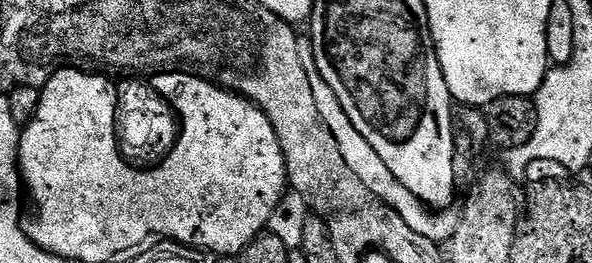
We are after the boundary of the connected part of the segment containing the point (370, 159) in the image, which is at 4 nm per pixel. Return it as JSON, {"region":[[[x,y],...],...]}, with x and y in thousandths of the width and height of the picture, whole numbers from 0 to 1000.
{"region":[[[503,144],[503,217],[510,217],[517,293],[524,293],[524,338],[530,338],[530,399],[537,399],[537,430],[544,460],[557,490],[557,506],[564,506],[564,536],[571,536],[571,567],[578,567],[578,597],[584,597],[584,627],[591,627],[591,643],[605,658],[605,688],[611,688],[611,703],[618,703],[618,719],[625,719],[625,734],[632,734],[632,749],[650,787],[666,795],[666,810],[672,810],[672,825],[679,825],[679,840],[686,840],[686,856],[693,856],[699,886],[713,886],[713,901],[726,901],[726,916],[733,916],[738,932],[755,928],[770,878],[772,806],[764,795],[738,802],[720,795],[716,776],[699,749],[699,734],[693,734],[693,719],[686,719],[686,703],[679,703],[679,688],[672,688],[672,673],[666,673],[666,658],[652,643],[652,612],[645,612],[645,597],[632,582],[625,536],[618,536],[618,521],[611,521],[605,490],[598,490],[591,445],[584,445],[584,414],[578,414],[578,384],[571,384],[564,338],[551,323],[544,278],[537,278],[537,232],[530,232],[525,144]]]}

